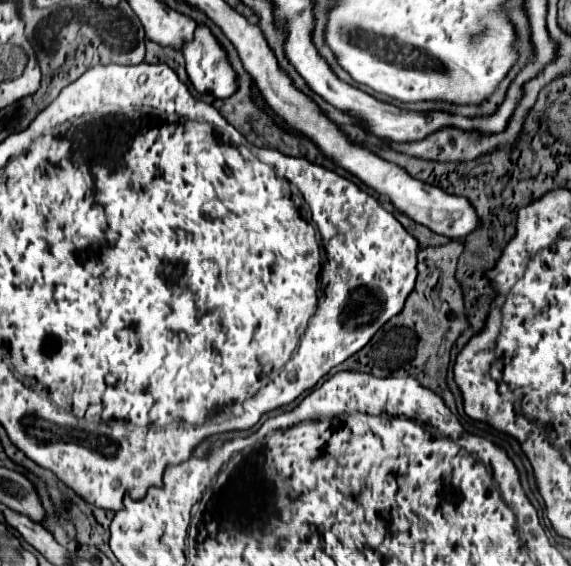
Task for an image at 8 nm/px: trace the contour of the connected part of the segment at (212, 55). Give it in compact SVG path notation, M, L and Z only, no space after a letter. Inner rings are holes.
M198 25L194 41L182 49L182 55L186 59L188 77L198 93L228 99L228 95L236 91L236 73L226 59L226 51L208 27Z

